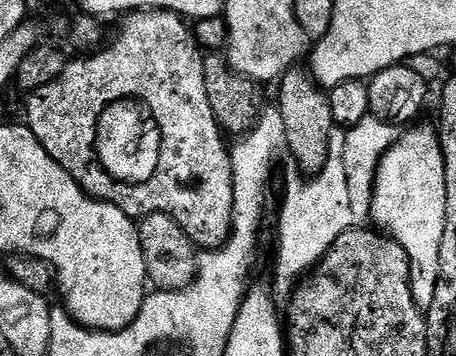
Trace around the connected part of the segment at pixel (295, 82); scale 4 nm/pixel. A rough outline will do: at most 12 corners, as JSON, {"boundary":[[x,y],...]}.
{"boundary":[[295,67],[279,80],[284,143],[320,174],[336,130],[327,92]]}

